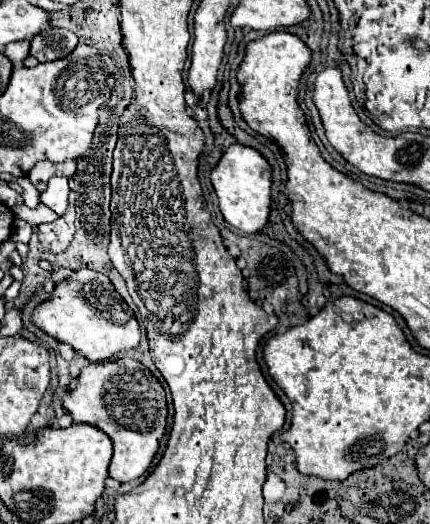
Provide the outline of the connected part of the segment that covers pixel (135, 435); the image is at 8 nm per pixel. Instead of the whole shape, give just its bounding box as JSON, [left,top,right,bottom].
[62,358,166,482]

